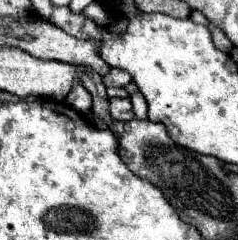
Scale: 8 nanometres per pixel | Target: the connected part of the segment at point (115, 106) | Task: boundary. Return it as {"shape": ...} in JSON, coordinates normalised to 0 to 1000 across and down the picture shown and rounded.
{"shape":[[[462,408],[462,492],[471,500],[504,500],[504,508],[529,508],[529,500],[555,500],[563,475],[555,475],[555,433],[546,417],[513,417],[513,408]]]}

